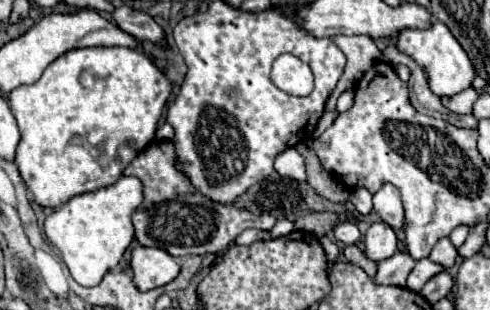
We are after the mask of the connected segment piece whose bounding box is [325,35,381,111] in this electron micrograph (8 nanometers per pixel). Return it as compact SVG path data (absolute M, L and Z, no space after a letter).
M337 35L333 37L335 45L345 53L347 57L347 65L343 69L343 75L337 83L337 87L333 89L333 93L329 95L327 103L325 103L325 111L335 111L335 101L337 97L347 91L353 89L357 85L357 81L361 79L361 75L375 63L379 63L381 59L381 51L375 43L373 37L369 35L353 35L353 37L343 37Z

